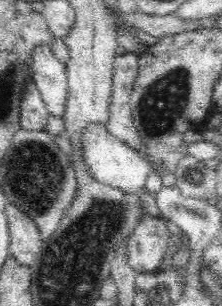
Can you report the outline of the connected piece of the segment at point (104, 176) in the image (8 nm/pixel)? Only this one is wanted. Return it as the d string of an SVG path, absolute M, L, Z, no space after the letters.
M89 124L82 135L82 143L85 164L97 181L132 194L145 188L147 177L152 171L150 165L141 153L127 146L127 143L123 143L118 137L111 135L106 124Z

